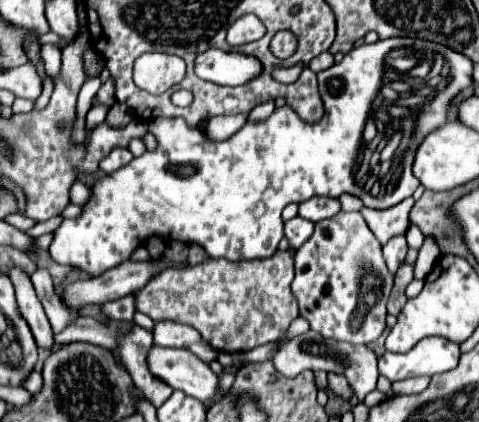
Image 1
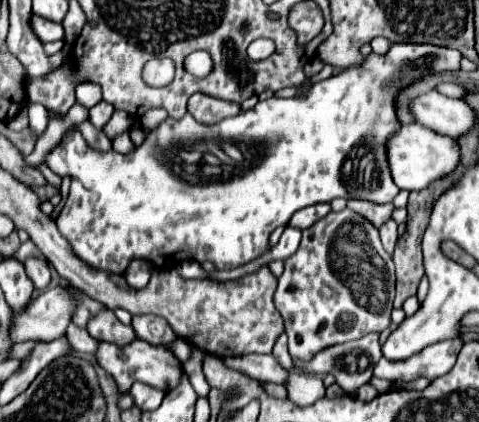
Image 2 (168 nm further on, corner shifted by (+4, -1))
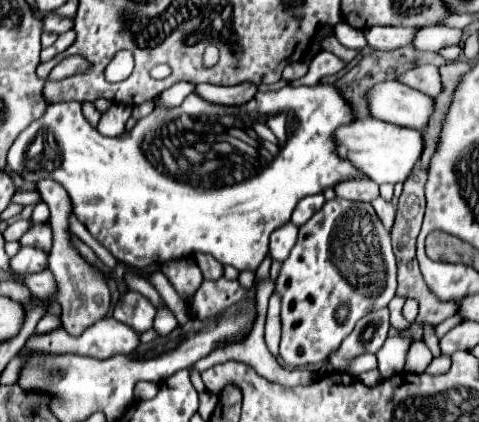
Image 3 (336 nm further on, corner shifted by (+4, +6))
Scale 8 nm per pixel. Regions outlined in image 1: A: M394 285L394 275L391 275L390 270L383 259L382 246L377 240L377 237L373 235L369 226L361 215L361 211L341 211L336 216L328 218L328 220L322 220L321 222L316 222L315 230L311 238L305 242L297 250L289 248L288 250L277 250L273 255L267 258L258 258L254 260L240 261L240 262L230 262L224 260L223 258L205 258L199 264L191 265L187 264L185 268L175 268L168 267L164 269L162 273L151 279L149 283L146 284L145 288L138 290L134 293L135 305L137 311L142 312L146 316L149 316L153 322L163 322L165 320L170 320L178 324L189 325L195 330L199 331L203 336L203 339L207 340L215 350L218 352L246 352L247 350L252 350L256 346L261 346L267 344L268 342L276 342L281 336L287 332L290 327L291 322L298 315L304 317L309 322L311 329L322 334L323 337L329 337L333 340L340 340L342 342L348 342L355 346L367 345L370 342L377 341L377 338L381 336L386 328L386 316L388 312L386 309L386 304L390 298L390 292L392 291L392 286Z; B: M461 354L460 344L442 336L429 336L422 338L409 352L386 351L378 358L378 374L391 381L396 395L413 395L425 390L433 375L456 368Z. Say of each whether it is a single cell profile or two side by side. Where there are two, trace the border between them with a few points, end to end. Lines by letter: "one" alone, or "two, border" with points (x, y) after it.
A: two, border (296, 250), (294, 252), (294, 277), (290, 286), (298, 303), (298, 312), (300, 314)
B: two, border (430, 376), (417, 375), (392, 383)

